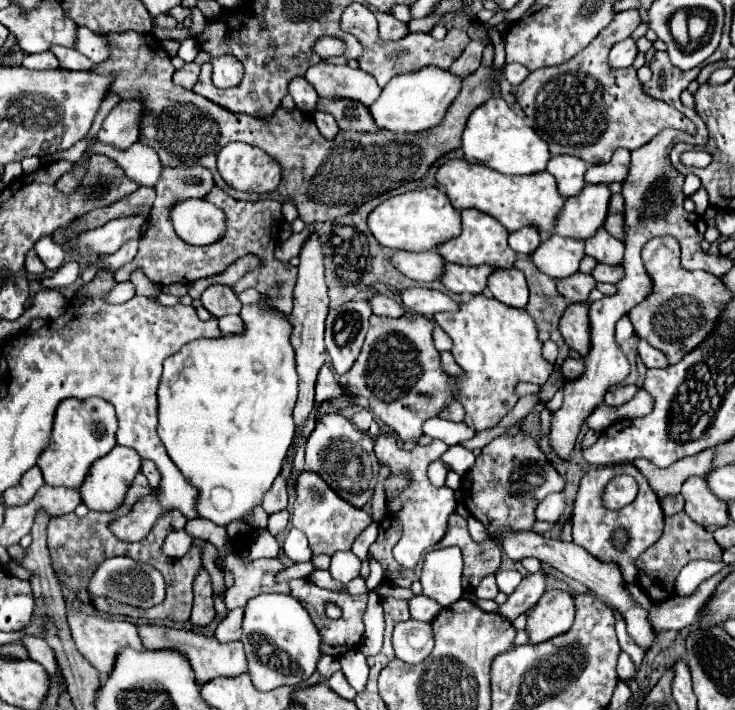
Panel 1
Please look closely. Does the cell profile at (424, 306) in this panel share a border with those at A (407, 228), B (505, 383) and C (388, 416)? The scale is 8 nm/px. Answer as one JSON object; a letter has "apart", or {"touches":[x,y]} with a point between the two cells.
{"A":"apart","B":{"touches":[446,311]},"C":{"touches":[418,314]}}

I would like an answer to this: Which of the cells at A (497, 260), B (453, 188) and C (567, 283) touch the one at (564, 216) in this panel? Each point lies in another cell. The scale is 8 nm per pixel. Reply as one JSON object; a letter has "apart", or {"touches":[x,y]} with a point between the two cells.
{"A":"apart","B":{"touches":[557,215]},"C":"apart"}

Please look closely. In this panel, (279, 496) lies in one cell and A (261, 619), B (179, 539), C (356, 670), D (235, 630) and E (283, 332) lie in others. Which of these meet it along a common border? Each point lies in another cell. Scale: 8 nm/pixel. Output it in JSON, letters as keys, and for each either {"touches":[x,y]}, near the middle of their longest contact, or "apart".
{"A":"apart","B":"apart","C":"apart","D":"apart","E":{"touches":[270,489]}}

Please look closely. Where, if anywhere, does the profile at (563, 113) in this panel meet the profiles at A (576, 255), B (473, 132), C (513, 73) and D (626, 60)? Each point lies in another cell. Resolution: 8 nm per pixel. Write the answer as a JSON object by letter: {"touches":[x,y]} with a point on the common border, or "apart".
{"A":"apart","B":{"touches":[536,131]},"C":{"touches":[524,79]},"D":{"touches":[609,52]}}

